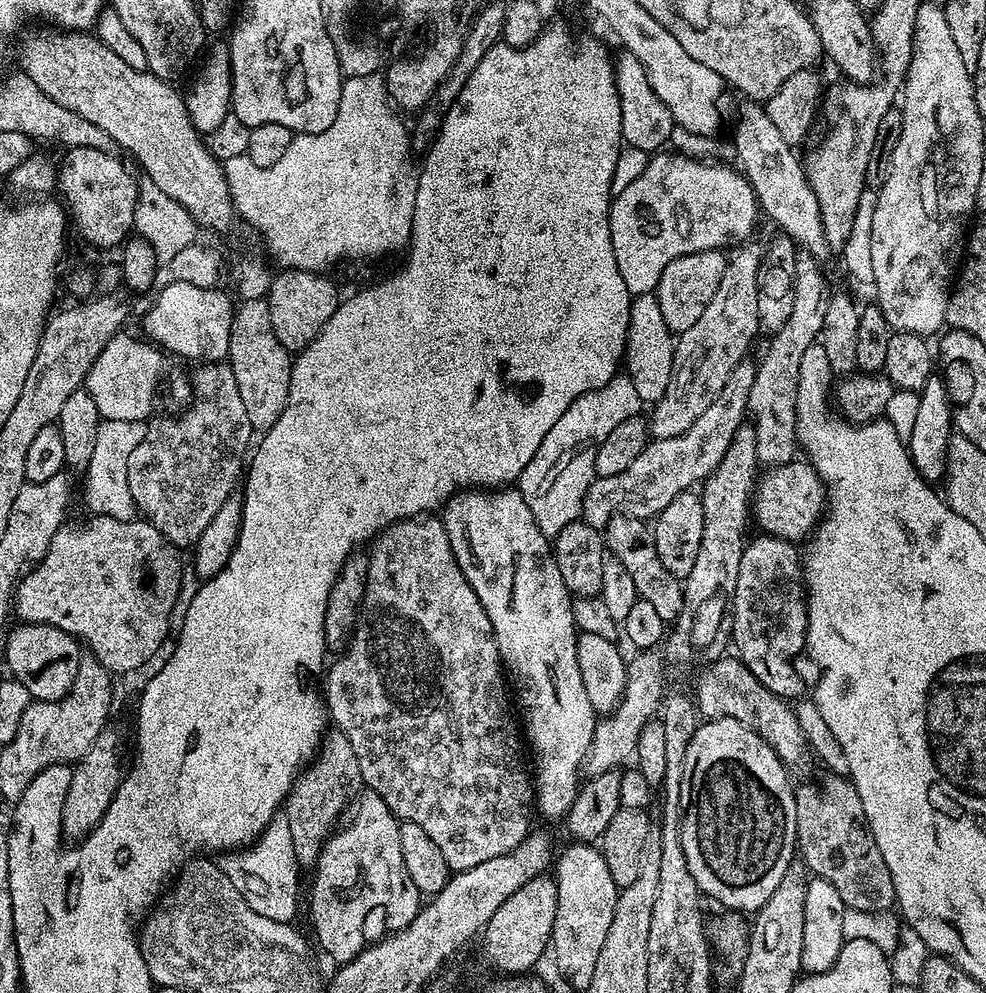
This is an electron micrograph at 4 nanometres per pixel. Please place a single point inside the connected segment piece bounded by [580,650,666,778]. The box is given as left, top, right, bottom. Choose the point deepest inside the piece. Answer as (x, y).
(615, 740)

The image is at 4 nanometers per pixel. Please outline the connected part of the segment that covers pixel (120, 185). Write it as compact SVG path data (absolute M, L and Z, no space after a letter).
M69 148L63 154L64 161L58 164L58 192L70 209L75 231L77 228L96 248L123 245L136 222L136 203L140 193L138 176L116 157L115 151Z

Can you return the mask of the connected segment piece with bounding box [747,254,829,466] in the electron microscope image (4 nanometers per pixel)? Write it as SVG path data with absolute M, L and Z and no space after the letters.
M807 254L797 255L796 258L796 281L794 290L794 307L791 310L790 318L786 326L778 330L771 337L768 349L764 357L759 357L754 374L754 386L750 390L748 409L751 419L754 421L756 430L756 458L761 465L775 466L777 464L790 464L798 456L798 441L796 439L796 403L798 402L798 370L802 370L802 357L806 350L810 350L817 343L820 331L822 330L822 318L826 318L826 293L829 291L824 276L815 259Z

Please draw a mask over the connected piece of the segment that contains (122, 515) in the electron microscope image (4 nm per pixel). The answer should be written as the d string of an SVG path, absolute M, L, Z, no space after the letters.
M104 420L98 426L98 443L94 445L94 455L90 457L90 466L82 472L84 504L91 515L119 520L137 519L134 494L130 494L128 485L128 463L130 454L134 454L147 429L148 424L142 420Z

